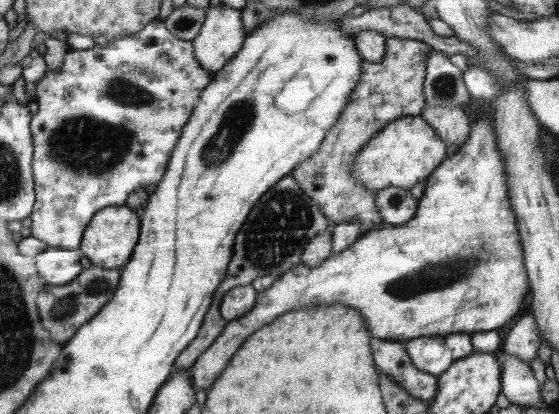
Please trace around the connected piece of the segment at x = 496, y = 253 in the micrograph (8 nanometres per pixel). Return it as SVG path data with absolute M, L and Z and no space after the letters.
M482 113L470 126L470 132L460 149L444 158L425 182L424 192L416 200L415 215L408 222L402 225L376 225L374 229L358 236L352 245L348 245L340 253L326 257L321 265L306 267L301 262L284 271L268 289L256 292L252 309L242 315L242 318L227 321L222 334L196 358L190 369L193 388L204 392L210 389L240 343L252 331L300 307L313 307L322 303L340 303L352 307L360 313L372 337L399 343L424 336L445 337L456 332L486 332L504 325L520 309L522 298L529 289L529 281L516 217L508 200L504 159L496 148L492 115Z

